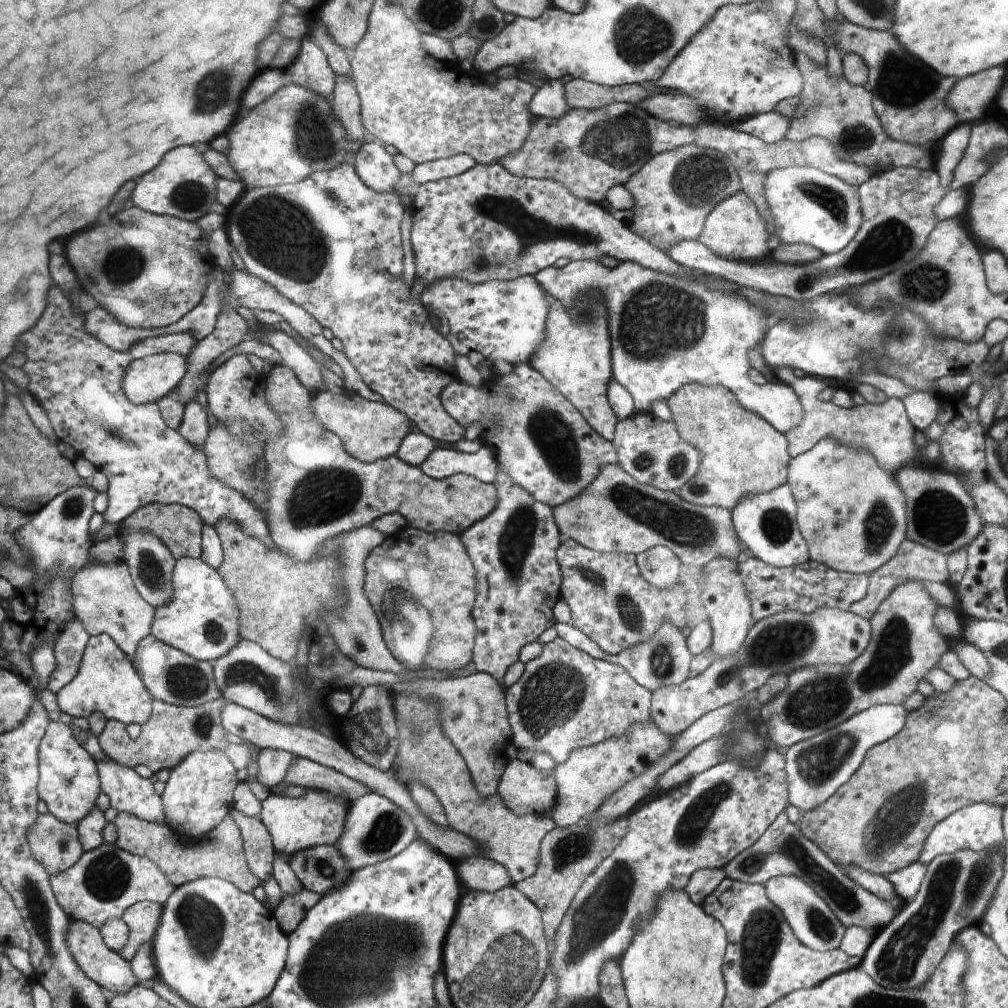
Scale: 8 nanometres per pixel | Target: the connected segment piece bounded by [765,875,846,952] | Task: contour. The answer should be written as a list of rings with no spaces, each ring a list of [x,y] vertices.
[[[790,875],[769,878],[765,886],[767,897],[783,911],[784,918],[804,946],[820,952],[839,948],[846,927],[839,921],[828,902],[810,884],[804,882],[804,879]]]

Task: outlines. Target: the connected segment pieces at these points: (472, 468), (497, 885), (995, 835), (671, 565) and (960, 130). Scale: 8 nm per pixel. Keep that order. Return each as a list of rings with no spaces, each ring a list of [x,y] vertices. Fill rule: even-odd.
[[[484,442],[474,453],[465,453],[446,447],[434,449],[419,467],[436,480],[444,480],[462,473],[485,483],[491,483],[500,469],[493,452],[484,445]]]
[[[484,856],[462,859],[458,861],[457,869],[460,880],[471,891],[495,893],[514,884],[504,866]]]
[[[980,801],[958,809],[932,829],[930,836],[927,837],[925,850],[920,855],[919,861],[928,865],[940,855],[948,856],[964,849],[976,852],[999,849],[1004,843],[1002,818],[1003,807],[986,801]]]
[[[658,545],[636,555],[644,580],[658,590],[669,591],[680,583],[681,560],[669,548]]]
[[[961,123],[952,129],[946,137],[942,138],[939,146],[942,145],[942,156],[938,158],[934,169],[939,171],[944,186],[949,186],[955,175],[955,168],[962,160],[969,136],[971,135],[971,123]]]

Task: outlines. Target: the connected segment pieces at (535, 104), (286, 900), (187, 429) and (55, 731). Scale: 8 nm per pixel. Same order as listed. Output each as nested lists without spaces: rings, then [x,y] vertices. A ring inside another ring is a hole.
[[[550,79],[537,87],[530,101],[530,110],[536,117],[563,117],[571,108],[565,95],[565,84],[560,79]]]
[[[304,888],[295,895],[284,896],[275,910],[275,917],[284,934],[294,932],[306,914],[321,899],[319,894]]]
[[[196,397],[187,404],[185,419],[179,428],[180,432],[195,445],[204,445],[213,429],[209,421],[210,417],[210,410],[206,410]]]
[[[52,721],[47,736],[41,744],[41,779],[40,794],[42,800],[49,806],[49,812],[56,815],[56,818],[67,823],[80,824],[97,807],[98,798],[103,791],[99,762],[80,744],[76,738],[73,728],[62,721]]]

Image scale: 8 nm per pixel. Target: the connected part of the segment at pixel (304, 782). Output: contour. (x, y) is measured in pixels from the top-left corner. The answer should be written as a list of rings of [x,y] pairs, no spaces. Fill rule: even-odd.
[[[300,757],[291,760],[290,769],[287,770],[283,784],[328,792],[335,797],[347,799],[349,804],[368,793],[376,793],[359,780]]]

